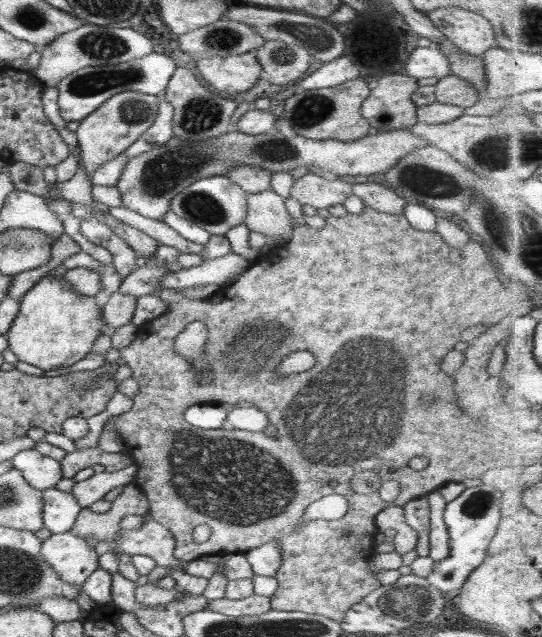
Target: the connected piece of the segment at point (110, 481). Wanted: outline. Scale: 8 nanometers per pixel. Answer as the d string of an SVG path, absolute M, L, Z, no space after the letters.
M133 463L116 472L103 471L94 473L90 478L76 482L71 493L76 497L82 508L89 507L92 503L102 500L110 490L133 484L137 466Z

